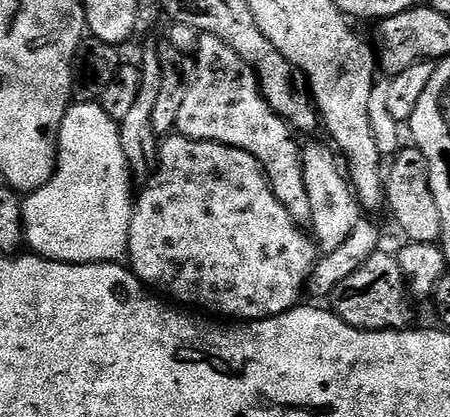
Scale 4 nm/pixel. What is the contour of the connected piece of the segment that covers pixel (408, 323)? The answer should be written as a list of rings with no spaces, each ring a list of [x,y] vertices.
[[[392,253],[373,254],[363,268],[351,272],[331,296],[331,309],[349,326],[360,330],[404,330],[412,327],[413,306],[405,277]]]

